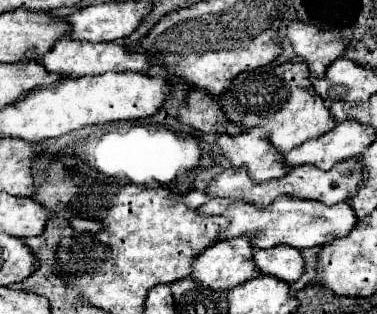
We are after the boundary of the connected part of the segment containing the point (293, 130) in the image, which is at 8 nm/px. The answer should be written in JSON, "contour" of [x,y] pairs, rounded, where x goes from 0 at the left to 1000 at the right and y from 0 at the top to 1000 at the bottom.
{"contour":[[[801,194],[637,232],[615,258],[610,283],[589,296],[584,334],[605,379],[631,404],[711,411],[721,462],[732,462],[732,475],[743,475],[748,487],[764,487],[769,475],[796,468],[806,449],[849,436],[891,404],[865,322],[833,290],[822,264],[817,207]]]}

